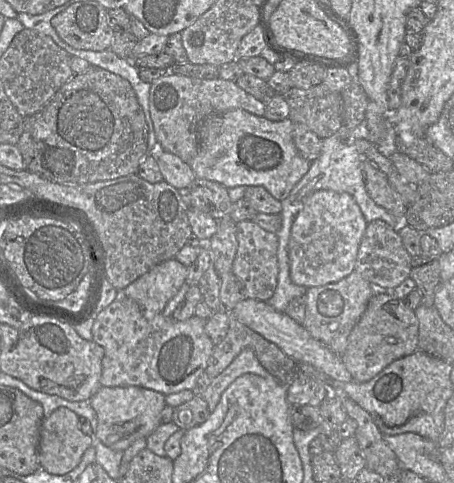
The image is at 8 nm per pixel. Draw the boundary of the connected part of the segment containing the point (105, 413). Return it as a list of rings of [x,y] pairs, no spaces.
[[[102,386],[91,398],[97,414],[95,439],[113,450],[124,451],[140,438],[147,438],[160,424],[161,412],[166,405],[165,395],[140,386]]]

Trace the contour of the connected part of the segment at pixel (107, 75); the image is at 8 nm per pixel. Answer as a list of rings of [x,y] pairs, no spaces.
[[[99,66],[74,74],[35,114],[24,118],[24,129],[16,144],[24,169],[60,184],[83,184],[137,174],[147,154],[148,130],[144,112],[130,82]]]

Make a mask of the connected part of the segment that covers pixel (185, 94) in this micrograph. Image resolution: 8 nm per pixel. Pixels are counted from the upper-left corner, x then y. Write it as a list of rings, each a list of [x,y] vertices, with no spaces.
[[[165,75],[151,83],[149,112],[160,148],[190,165],[198,151],[198,127],[210,115],[242,109],[264,116],[265,104],[230,80],[199,79],[183,75]]]

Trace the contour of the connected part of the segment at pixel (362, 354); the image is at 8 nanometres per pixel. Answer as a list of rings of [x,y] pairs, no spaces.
[[[393,292],[372,295],[367,308],[349,334],[342,360],[356,382],[367,382],[393,361],[418,350],[419,321],[414,310]]]

